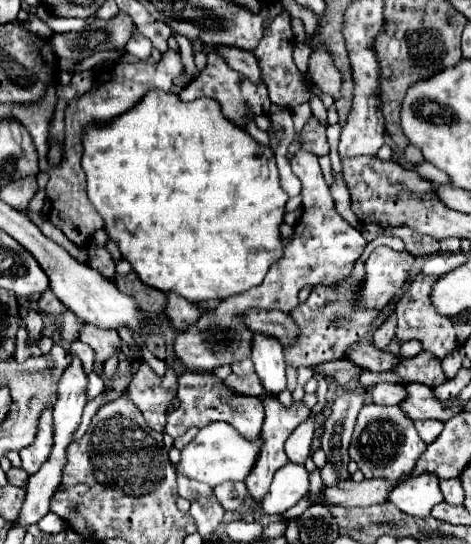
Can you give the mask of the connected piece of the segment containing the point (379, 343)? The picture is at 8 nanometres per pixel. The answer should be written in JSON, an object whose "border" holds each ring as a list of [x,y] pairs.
{"border":[[[391,316],[391,318],[387,318],[385,320],[385,324],[381,326],[381,328],[377,328],[375,332],[373,332],[373,346],[377,348],[377,350],[387,350],[387,346],[389,346],[389,342],[393,340],[393,336],[395,336],[395,316]]]}

